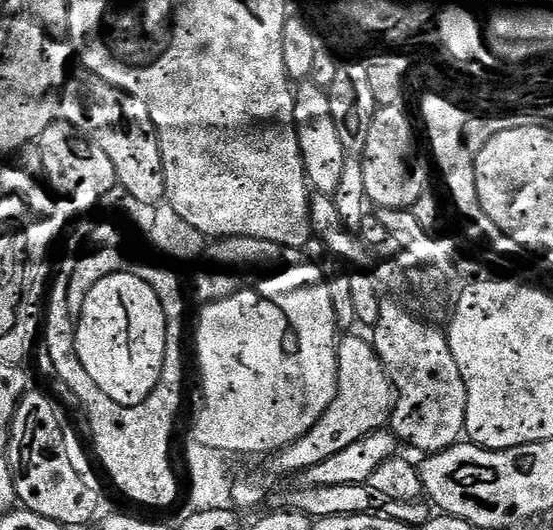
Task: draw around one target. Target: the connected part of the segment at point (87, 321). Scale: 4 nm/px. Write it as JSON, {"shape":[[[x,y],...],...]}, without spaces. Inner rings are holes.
{"shape":[[[133,271],[101,279],[85,296],[73,348],[93,383],[122,405],[140,405],[149,399],[161,379],[169,334],[166,315],[157,293]]]}

